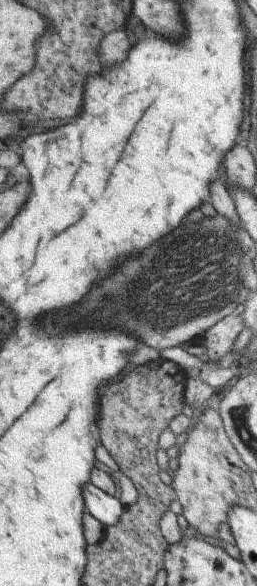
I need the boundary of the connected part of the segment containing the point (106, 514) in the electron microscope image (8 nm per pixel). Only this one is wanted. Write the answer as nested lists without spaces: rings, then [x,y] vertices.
[[[87,483],[83,487],[83,499],[86,511],[100,521],[103,526],[115,525],[126,508],[119,499],[107,495],[92,483]]]

